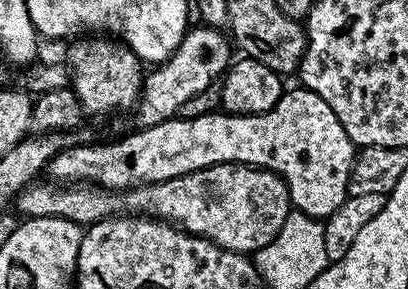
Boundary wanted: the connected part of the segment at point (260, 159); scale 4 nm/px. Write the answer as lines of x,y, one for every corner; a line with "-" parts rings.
305,89
287,90
272,109
253,115
241,113
215,113
195,119
166,119
151,127
142,127
115,143
90,143
87,147
75,145
58,152
48,164
51,180
62,185
97,185
109,191
125,191
147,183
163,183
217,163
244,163
247,167
261,167
272,171
286,182
290,202
297,210
314,219
325,220
345,201
350,189
350,170
354,164
356,148
344,133
344,125
332,113
328,101

